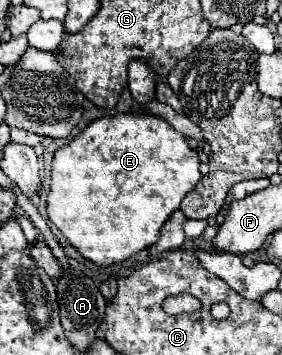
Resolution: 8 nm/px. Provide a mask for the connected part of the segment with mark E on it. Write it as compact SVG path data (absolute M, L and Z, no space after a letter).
M116 114L88 124L70 144L62 146L52 160L52 180L46 200L48 220L64 234L86 260L98 266L120 264L136 252L150 248L164 222L178 210L182 198L196 186L200 176L200 160L196 150L190 150L184 136L168 122L152 114Z

